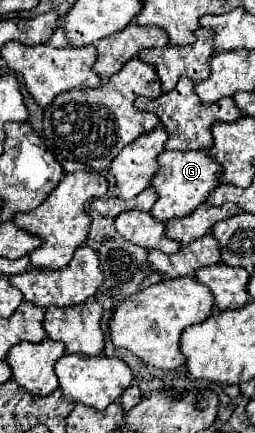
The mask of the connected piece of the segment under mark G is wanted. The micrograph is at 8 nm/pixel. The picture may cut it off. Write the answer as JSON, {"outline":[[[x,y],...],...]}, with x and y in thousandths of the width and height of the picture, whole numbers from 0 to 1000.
{"outline":[[[639,349],[616,363],[616,381],[624,390],[592,413],[592,432],[624,460],[584,492],[624,510],[663,510],[678,501],[725,501],[757,492],[788,469],[804,469],[820,441],[859,427],[851,404],[867,386],[827,372],[812,349]]]}

